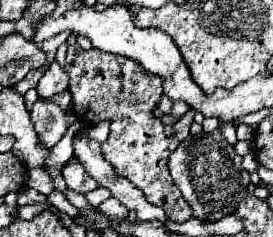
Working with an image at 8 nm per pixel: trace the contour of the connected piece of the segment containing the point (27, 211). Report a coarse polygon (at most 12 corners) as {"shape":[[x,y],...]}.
{"shape":[[23,205],[17,207],[21,219],[33,219],[39,211],[49,207],[45,205]]}

